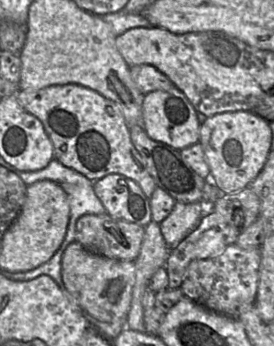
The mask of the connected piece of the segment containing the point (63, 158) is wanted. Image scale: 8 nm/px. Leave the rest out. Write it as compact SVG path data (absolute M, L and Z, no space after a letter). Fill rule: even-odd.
M77 84L53 85L53 86L45 87L43 89L34 90L34 91L19 91L17 93L17 99L18 99L18 102L20 103L20 105L27 112L29 112L30 114L37 117L41 121L41 123L43 124L44 129L53 144L55 160L59 161L64 166L74 169L75 171L81 173L82 175L84 175L86 178L88 178L91 181L97 181L109 174L123 175L123 176L135 181L140 186L140 188L142 189L142 191L144 192L145 196L148 199L152 196L157 185L154 182L153 177L149 173L144 159L142 158L140 153L136 150L135 146L133 145L133 143L131 141L131 137L130 137L130 130L129 130L130 127L126 123L126 120L124 119L124 116L123 116L120 108L118 107L118 105L115 102L105 98L100 93L98 93L92 89L89 89L89 88L86 88L81 85L77 85Z

